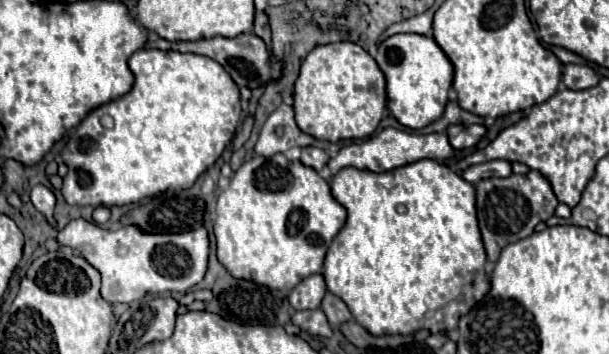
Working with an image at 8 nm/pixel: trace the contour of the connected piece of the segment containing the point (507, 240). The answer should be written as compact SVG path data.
M529 170L527 174L511 174L507 178L479 180L475 184L475 190L477 190L477 218L489 262L497 262L501 250L507 244L513 244L533 234L535 226L551 218L557 208L557 198L553 194L549 180L537 170Z

